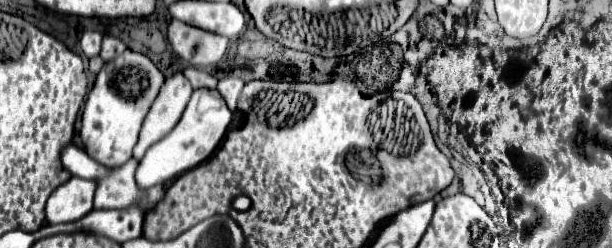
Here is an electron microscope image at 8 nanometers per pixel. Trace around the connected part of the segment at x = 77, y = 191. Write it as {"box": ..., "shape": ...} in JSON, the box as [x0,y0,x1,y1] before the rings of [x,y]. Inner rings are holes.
{"box":[47,178,97,224],"shape":[[[69,178],[47,200],[47,222],[63,224],[83,218],[93,208],[93,194],[97,190],[95,180]]]}

